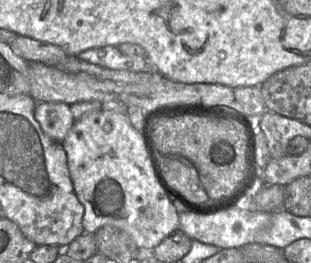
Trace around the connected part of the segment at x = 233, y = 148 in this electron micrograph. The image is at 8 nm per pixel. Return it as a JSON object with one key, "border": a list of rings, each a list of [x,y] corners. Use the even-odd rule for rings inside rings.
{"border":[[[195,115],[163,116],[153,121],[151,135],[157,153],[180,155],[193,163],[211,204],[227,202],[251,177],[247,163],[248,137],[245,128],[235,120]]]}

